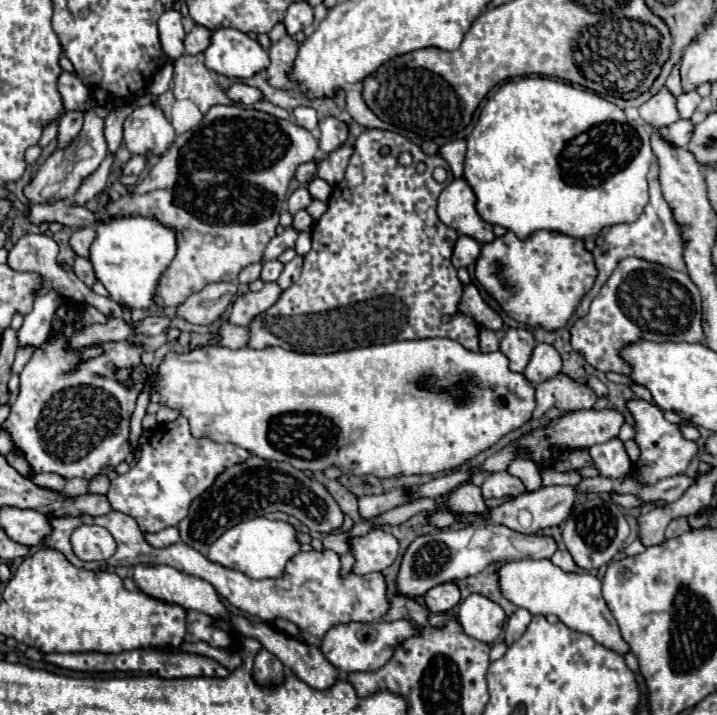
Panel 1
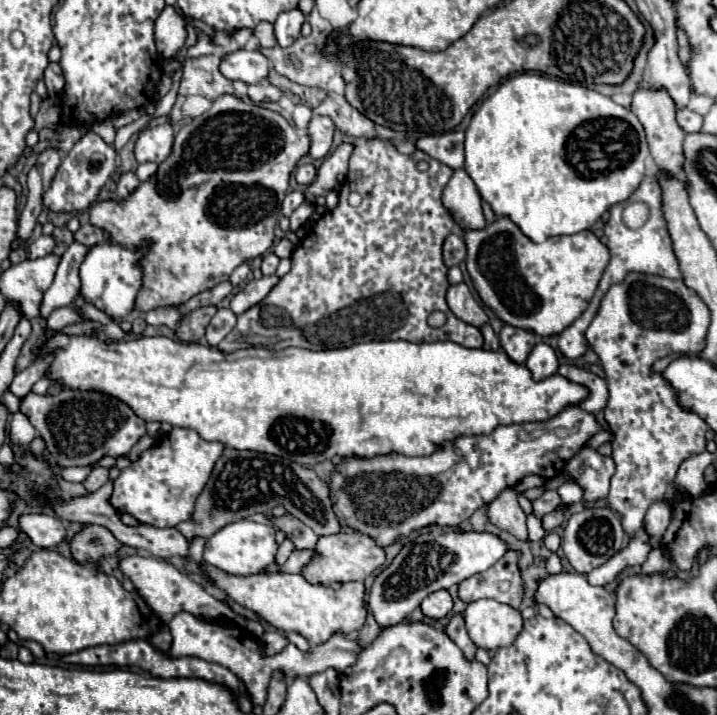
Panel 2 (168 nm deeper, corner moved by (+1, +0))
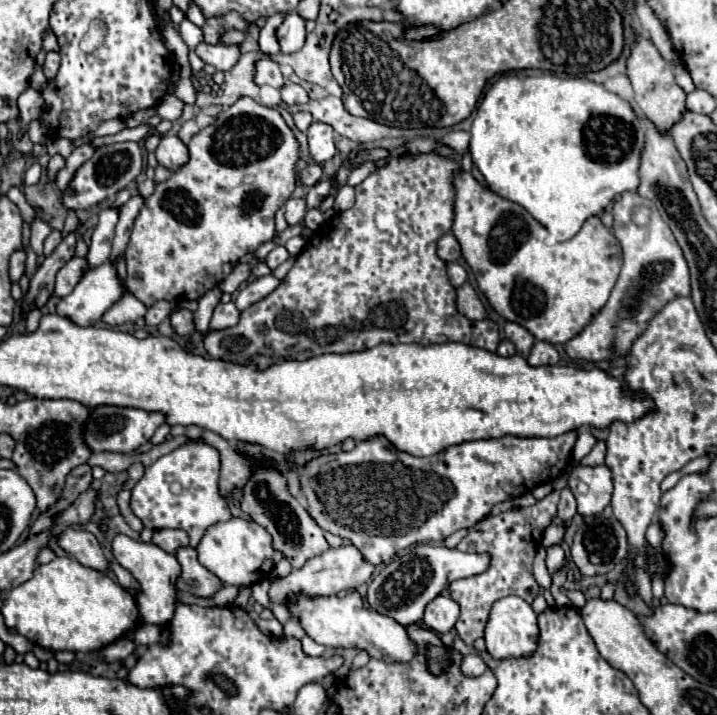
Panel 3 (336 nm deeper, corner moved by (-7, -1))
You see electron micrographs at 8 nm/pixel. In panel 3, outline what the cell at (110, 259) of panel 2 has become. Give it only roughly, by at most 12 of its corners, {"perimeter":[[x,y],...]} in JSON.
{"perimeter":[[114,262],[84,274],[56,314],[92,326],[122,296]]}

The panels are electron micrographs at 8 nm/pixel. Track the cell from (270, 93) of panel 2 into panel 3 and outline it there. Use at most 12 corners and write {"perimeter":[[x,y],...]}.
{"perimeter":[[292,82],[280,90],[282,100],[292,104],[306,104],[308,92]]}

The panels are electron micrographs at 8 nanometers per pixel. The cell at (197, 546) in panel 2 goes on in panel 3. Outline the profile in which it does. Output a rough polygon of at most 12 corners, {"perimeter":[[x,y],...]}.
{"perimeter":[[200,440],[158,458],[132,488],[146,528],[186,530],[196,548],[232,518],[220,454]]}

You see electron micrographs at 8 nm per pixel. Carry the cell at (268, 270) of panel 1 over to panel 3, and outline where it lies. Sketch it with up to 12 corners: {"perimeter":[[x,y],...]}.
{"perimeter":[[276,246],[268,256],[266,264],[270,270],[288,260],[288,250]]}

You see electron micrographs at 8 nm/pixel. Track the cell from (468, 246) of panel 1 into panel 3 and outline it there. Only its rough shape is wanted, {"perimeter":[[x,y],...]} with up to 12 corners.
{"perimeter":[[452,234],[438,240],[436,254],[444,262],[460,258],[460,244]]}

